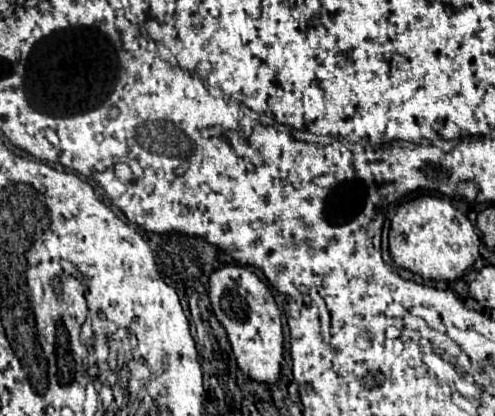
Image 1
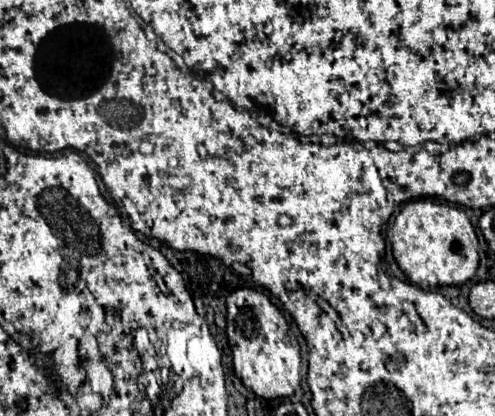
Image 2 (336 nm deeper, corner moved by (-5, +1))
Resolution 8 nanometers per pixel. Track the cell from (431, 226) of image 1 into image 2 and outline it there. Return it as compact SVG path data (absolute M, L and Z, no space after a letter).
M434 199L408 201L392 227L392 253L406 277L422 287L462 285L472 279L479 267L479 243L466 213L454 205Z

